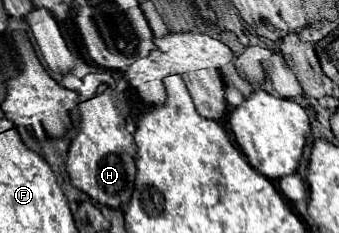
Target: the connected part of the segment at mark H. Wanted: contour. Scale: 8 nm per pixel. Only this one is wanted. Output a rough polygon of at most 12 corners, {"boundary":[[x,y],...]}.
{"boundary":[[111,95],[79,103],[67,173],[125,209],[137,145]]}

